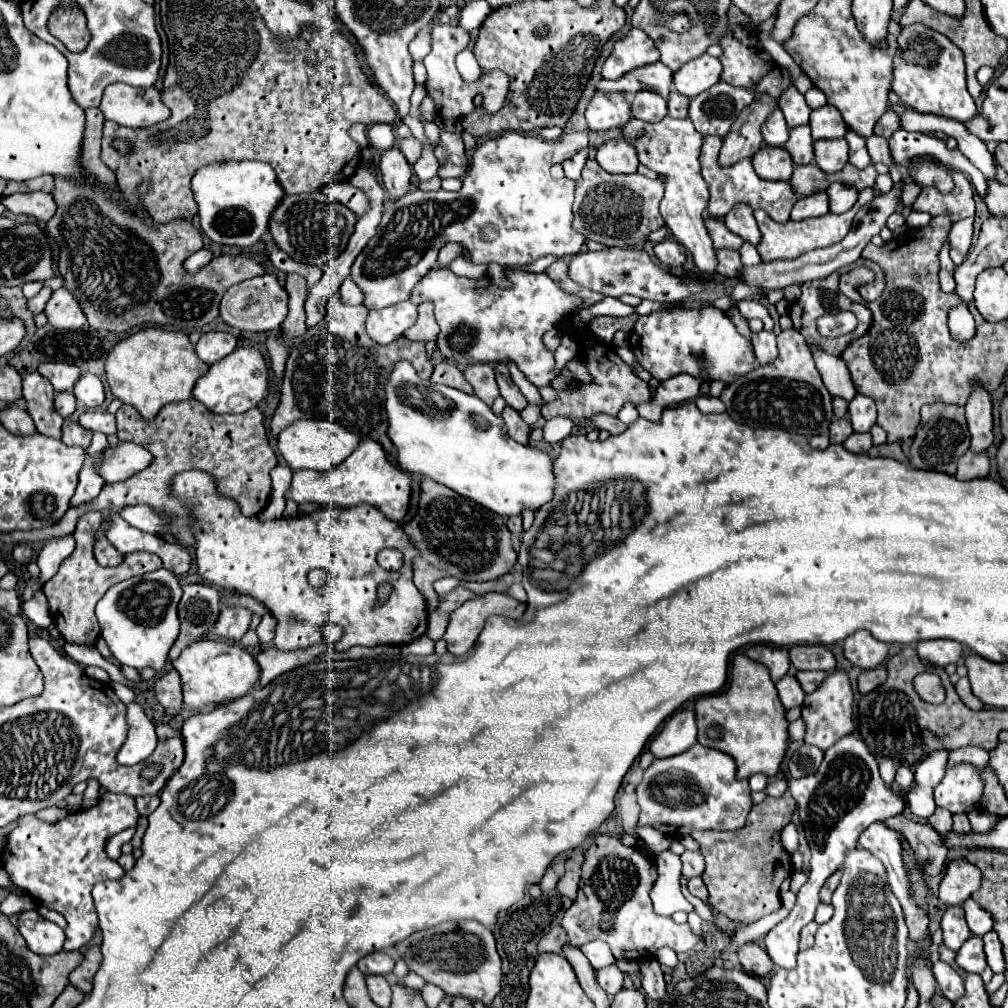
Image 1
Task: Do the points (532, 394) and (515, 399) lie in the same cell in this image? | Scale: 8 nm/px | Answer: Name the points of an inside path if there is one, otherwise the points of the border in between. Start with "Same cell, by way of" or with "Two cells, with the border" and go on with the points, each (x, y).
Two cells, with the border (506, 364), (509, 367), (513, 382), (519, 387), (528, 404)

